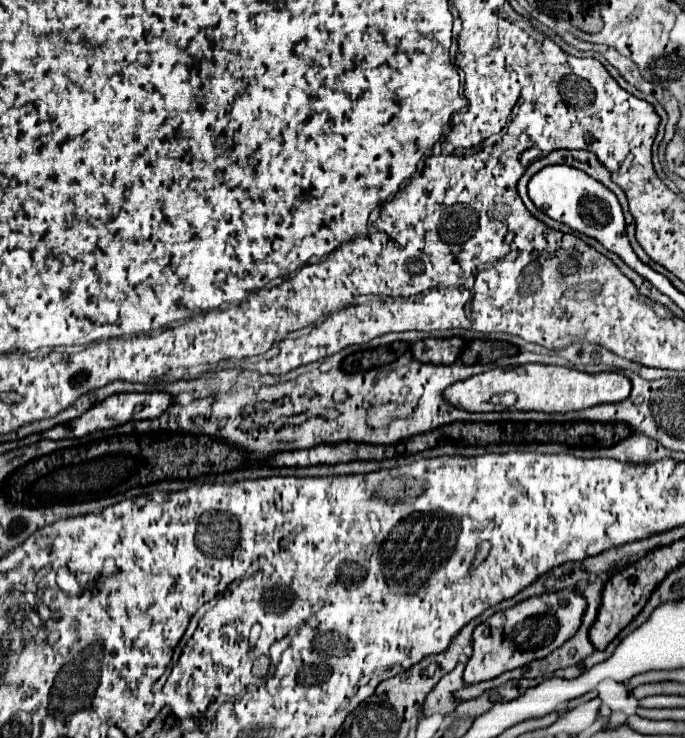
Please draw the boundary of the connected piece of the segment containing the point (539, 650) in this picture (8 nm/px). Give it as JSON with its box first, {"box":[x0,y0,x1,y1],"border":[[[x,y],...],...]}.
{"box":[464,589,586,683],"border":[[[562,589],[558,593],[544,593],[530,597],[512,609],[492,615],[486,623],[474,629],[474,653],[464,669],[466,683],[480,683],[494,679],[504,671],[524,667],[536,659],[544,659],[554,649],[562,647],[576,635],[586,611],[586,599],[576,589]]]}

